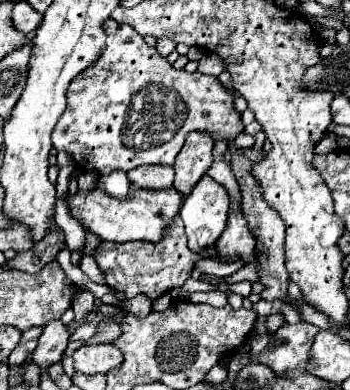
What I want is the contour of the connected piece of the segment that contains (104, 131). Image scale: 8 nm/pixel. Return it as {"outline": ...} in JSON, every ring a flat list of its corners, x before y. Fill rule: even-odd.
{"outline":[[108,19,108,21,106,21,106,31,108,31,108,39,106,39,106,51,104,51,104,55,102,55,92,67,88,67,82,75,78,75,78,77,70,83,68,95,66,95,66,97,68,97,68,107,66,107,66,111,62,113,62,117,58,119,58,125,54,127,54,133,52,133,52,145,54,145,58,151,68,151,68,153,74,157,74,161,76,161,76,165,78,165,80,171,96,171,98,175,108,175,108,173,112,173,112,171,116,171,116,169,130,171,130,169,140,167,140,165,172,165,174,159,176,159,176,155,178,155,178,151,180,151,182,145,184,145,186,133,190,133,190,131,208,131,214,139,234,139,240,131,244,131,244,125,242,125,242,121,240,121,240,113,238,113,238,111,234,109,234,105,232,105,232,95,230,95,230,91,218,81,218,77,202,75,200,71,188,73,188,71,184,71,184,69,174,69,174,65,168,63,164,57,160,57,160,55,156,53,156,49,148,47,146,41,144,41,132,27,126,27,126,25,122,25,122,23,116,23,114,19]]}

